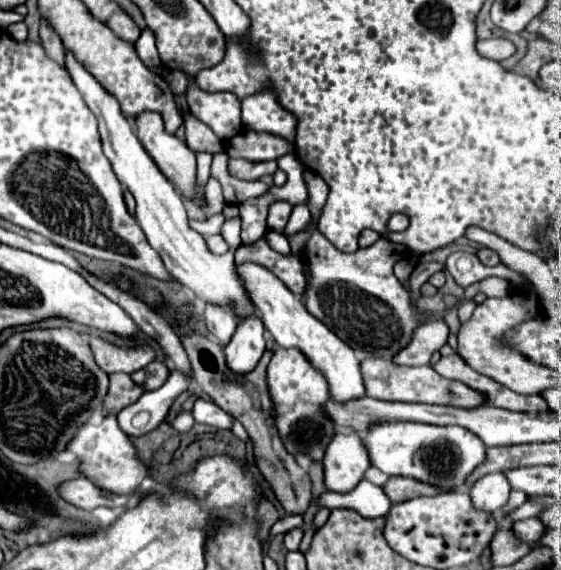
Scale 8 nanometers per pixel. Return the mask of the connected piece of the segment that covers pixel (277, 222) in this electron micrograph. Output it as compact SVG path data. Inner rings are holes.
M273 202L269 206L269 214L267 214L267 226L273 232L283 234L287 222L289 222L289 214L291 214L293 206L289 206L289 202Z

